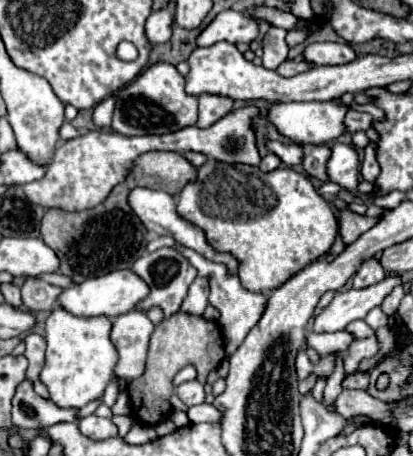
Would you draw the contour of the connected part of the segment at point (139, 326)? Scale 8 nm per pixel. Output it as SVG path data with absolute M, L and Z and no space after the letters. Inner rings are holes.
M130 310L114 318L110 340L120 356L114 368L114 374L118 378L122 380L140 378L140 374L144 372L144 360L152 330L154 324L148 320L144 312L138 310Z

